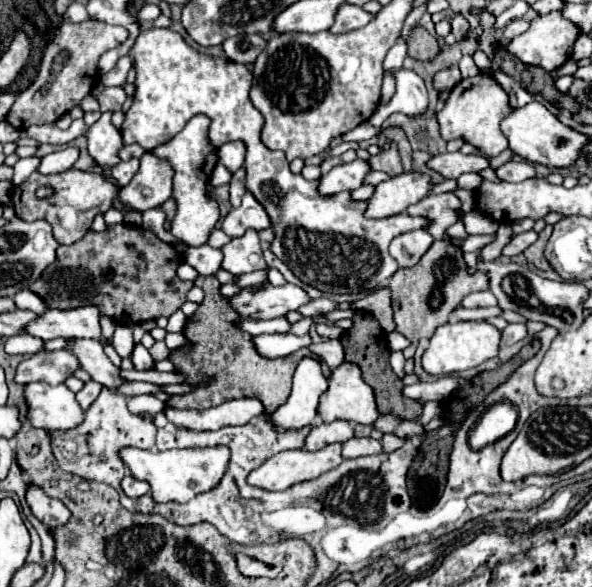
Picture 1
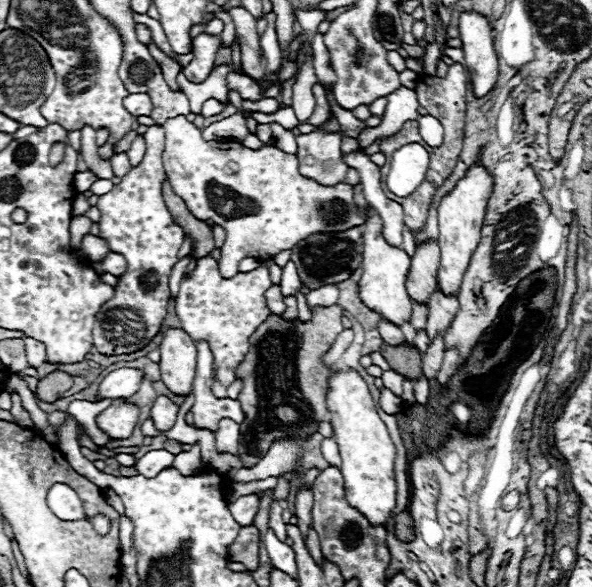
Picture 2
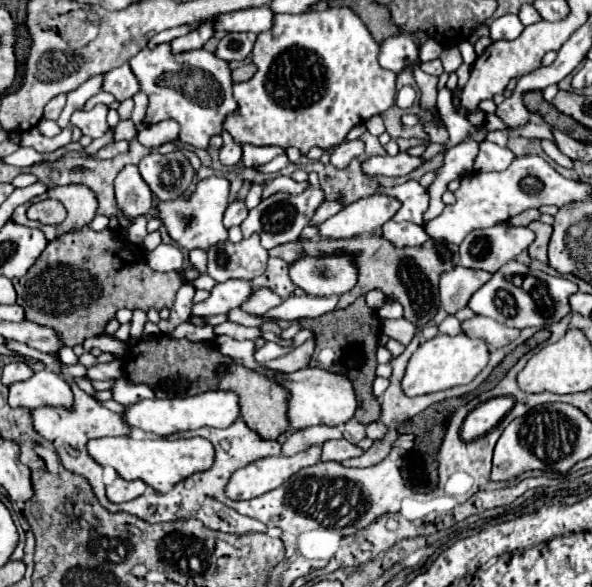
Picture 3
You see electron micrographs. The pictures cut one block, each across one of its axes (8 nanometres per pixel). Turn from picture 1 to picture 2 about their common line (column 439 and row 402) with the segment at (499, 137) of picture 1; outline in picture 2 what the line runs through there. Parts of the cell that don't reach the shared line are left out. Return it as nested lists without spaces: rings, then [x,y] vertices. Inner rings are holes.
[[[122,398],[112,404],[96,418],[96,426],[110,438],[128,438],[138,422],[138,408],[126,404]]]

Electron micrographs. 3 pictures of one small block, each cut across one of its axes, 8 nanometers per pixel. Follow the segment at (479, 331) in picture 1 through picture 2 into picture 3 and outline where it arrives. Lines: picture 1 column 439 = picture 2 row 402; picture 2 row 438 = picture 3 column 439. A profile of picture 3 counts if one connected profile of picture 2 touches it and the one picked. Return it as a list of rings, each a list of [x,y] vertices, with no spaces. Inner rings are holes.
[[[438,334],[432,340],[420,344],[418,350],[412,354],[406,374],[402,378],[402,392],[406,396],[424,396],[424,394],[468,384],[480,374],[480,370],[486,364],[488,364],[488,348],[484,340],[468,338],[464,334],[458,336]]]

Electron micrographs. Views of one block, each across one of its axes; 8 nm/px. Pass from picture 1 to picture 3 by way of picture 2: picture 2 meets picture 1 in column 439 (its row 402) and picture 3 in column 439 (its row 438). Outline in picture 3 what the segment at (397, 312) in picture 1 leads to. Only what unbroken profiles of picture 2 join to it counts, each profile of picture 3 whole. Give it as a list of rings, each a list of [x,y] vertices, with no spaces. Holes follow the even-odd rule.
[[[358,236],[348,240],[328,240],[328,238],[312,238],[308,242],[290,242],[282,244],[270,250],[270,256],[278,256],[286,260],[288,264],[294,264],[294,260],[300,260],[304,256],[326,256],[326,254],[338,254],[346,252],[354,256],[356,268],[358,268],[358,284],[340,296],[338,310],[348,308],[358,296],[364,296],[366,292],[380,288],[390,300],[398,300],[404,306],[404,318],[410,320],[416,326],[424,326],[432,320],[432,314],[438,310],[438,280],[440,274],[454,268],[458,264],[458,246],[438,240],[428,240],[426,244],[412,246],[412,248],[394,248],[384,236]]]

